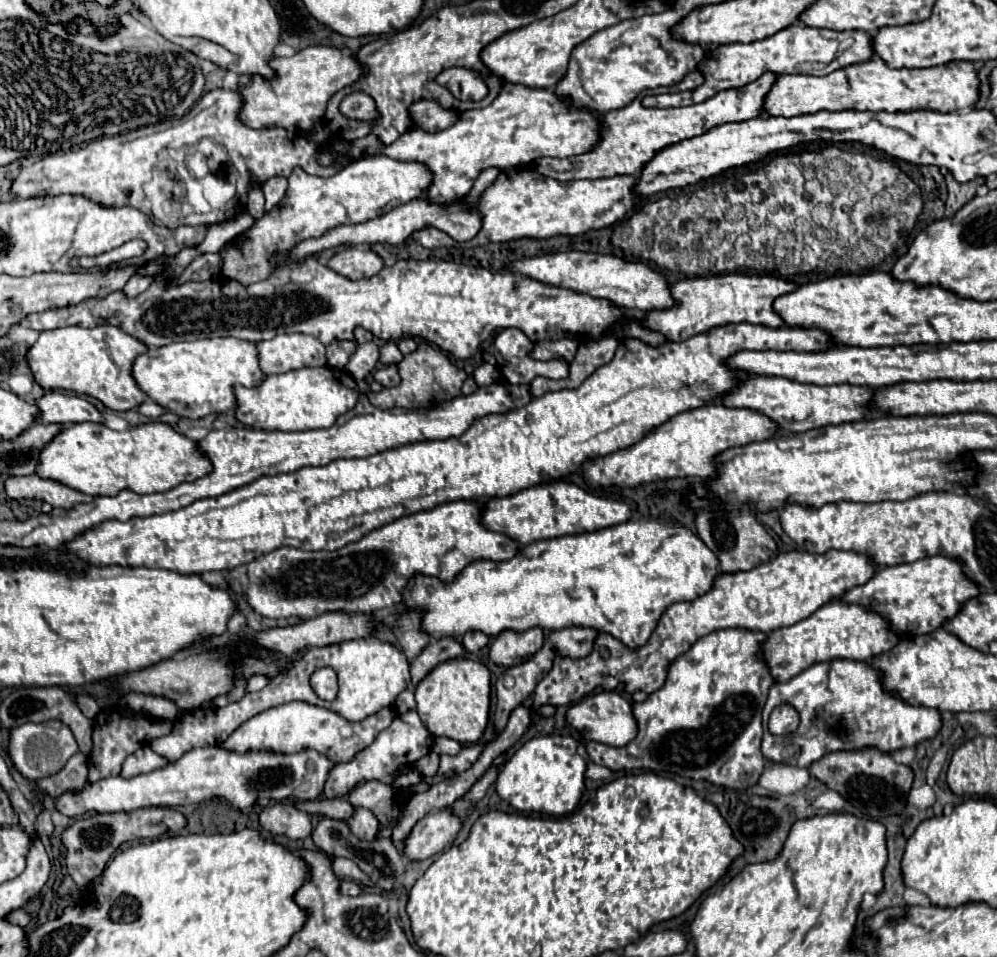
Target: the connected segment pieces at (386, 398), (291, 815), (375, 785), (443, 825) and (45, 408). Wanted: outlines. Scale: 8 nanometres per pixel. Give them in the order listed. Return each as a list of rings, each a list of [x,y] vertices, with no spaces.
[[[419,342],[417,350],[413,350],[411,354],[405,354],[403,360],[397,364],[397,370],[401,376],[401,384],[395,388],[383,388],[381,392],[371,392],[369,400],[373,406],[413,408],[431,400],[451,400],[451,398],[461,396],[461,384],[467,378],[465,370],[457,368],[441,348],[427,344],[427,342]]]
[[[277,802],[273,806],[263,808],[263,812],[259,814],[259,822],[263,830],[271,834],[287,836],[289,840],[303,840],[311,834],[309,814],[285,802]]]
[[[361,782],[349,792],[349,802],[353,806],[363,806],[375,814],[379,820],[379,838],[389,838],[391,830],[397,822],[397,800],[393,790],[381,782]]]
[[[433,810],[421,818],[405,838],[403,854],[409,860],[425,860],[449,846],[461,830],[461,820],[449,810]]]
[[[47,392],[37,400],[41,410],[37,422],[43,424],[75,424],[75,422],[103,422],[103,414],[89,400],[63,394],[63,392]]]

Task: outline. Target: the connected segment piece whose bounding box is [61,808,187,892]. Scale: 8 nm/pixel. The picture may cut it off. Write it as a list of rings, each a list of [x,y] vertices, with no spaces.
[[[139,808],[135,812],[119,812],[119,814],[93,814],[89,818],[79,818],[61,834],[61,842],[65,848],[65,866],[75,884],[89,892],[89,884],[101,870],[107,866],[109,858],[117,852],[123,842],[159,838],[167,832],[179,832],[187,826],[187,818],[173,808]]]

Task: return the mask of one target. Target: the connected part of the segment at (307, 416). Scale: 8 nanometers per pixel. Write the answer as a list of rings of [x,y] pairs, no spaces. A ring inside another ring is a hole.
[[[325,366],[319,368],[297,368],[285,374],[269,374],[261,384],[253,388],[245,388],[241,384],[233,386],[235,394],[235,418],[241,424],[259,430],[315,430],[329,428],[337,420],[339,414],[355,406],[359,398],[359,388],[351,374],[343,370],[329,370]]]

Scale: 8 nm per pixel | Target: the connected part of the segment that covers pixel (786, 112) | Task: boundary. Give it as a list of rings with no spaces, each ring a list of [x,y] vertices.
[[[871,58],[861,64],[839,68],[827,76],[803,76],[781,74],[773,82],[765,96],[763,110],[769,116],[803,116],[821,110],[885,110],[885,112],[913,112],[913,110],[937,110],[955,112],[971,108],[979,98],[979,78],[971,62],[949,62],[935,68],[889,68],[881,58]]]

